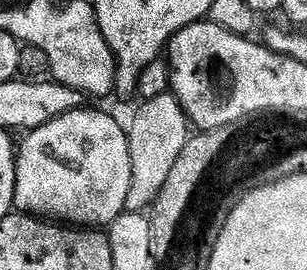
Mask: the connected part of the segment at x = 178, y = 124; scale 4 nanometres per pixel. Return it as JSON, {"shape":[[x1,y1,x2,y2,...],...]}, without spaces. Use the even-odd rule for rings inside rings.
{"shape":[[171,91,158,98,150,98,139,105,132,125,127,125,128,145,130,146,130,166,132,176,130,191,126,196,125,211,147,211,157,200,157,196,166,182,178,154,186,146,190,135,190,121,180,100]]}

